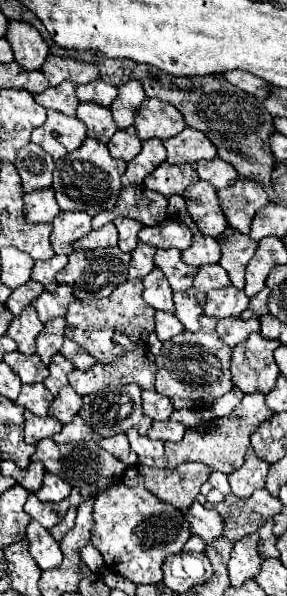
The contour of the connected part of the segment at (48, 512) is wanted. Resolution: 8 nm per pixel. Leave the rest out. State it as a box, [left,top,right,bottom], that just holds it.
[24,492,62,528]

